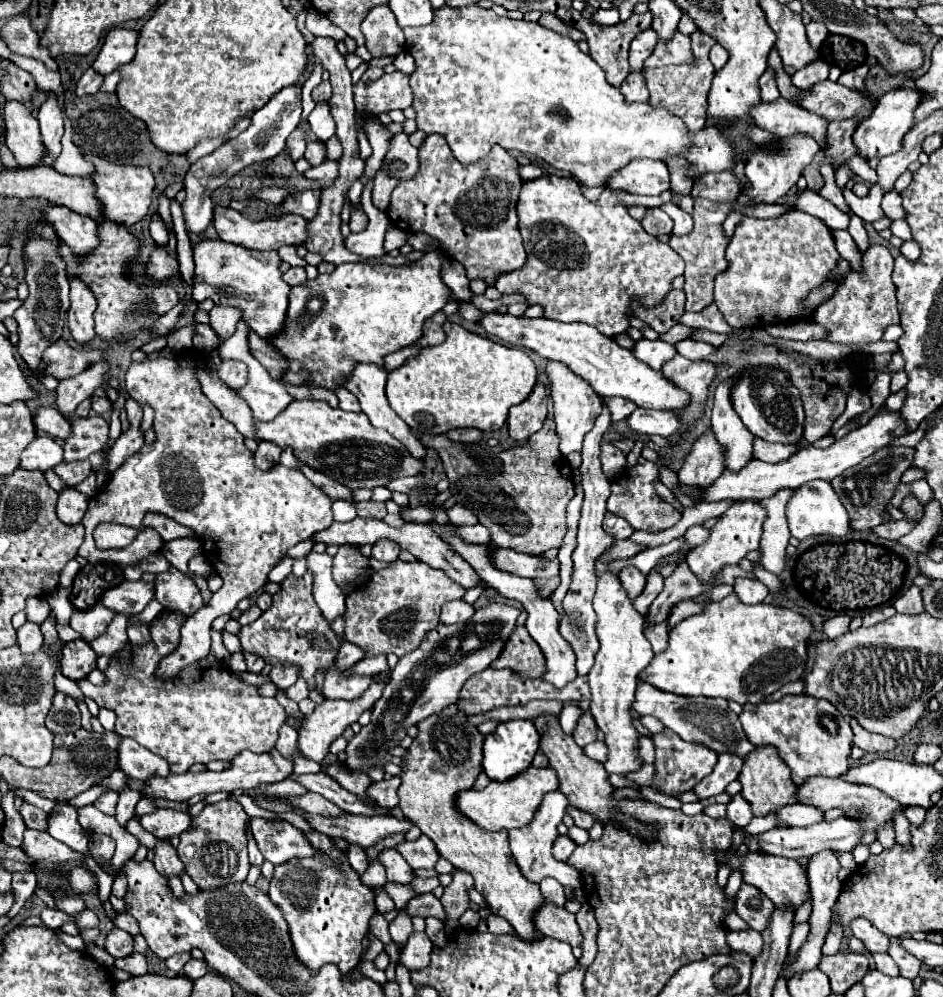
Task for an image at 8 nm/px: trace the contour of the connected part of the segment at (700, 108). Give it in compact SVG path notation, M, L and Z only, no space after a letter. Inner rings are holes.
M696 30L692 36L692 56L694 56L694 64L678 64L678 66L662 66L662 68L646 68L644 80L648 84L650 90L650 100L648 104L652 108L664 108L668 112L672 112L674 116L678 116L680 120L684 120L686 124L686 134L688 136L696 136L704 124L706 124L706 110L708 110L708 90L710 90L710 82L714 76L714 66L708 60L708 52L710 48L716 44L716 38Z

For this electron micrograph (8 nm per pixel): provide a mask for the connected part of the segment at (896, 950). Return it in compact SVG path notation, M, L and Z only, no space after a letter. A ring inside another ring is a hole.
M890 938L890 948L888 948L888 954L894 958L894 962L898 964L900 968L900 976L904 978L910 978L914 980L918 976L918 970L920 970L920 962L914 954L910 954L908 950L902 948L902 942L896 940L896 938Z

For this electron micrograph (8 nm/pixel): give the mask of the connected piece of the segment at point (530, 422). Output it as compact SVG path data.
M536 384L532 394L522 404L510 408L506 424L512 440L524 442L534 432L538 432L538 428L542 428L542 422L546 420L546 402L548 402L546 388L542 384Z

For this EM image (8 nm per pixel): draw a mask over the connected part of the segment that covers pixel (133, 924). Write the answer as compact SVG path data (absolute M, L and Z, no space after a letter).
M118 914L116 920L114 920L114 924L116 924L120 930L124 930L124 932L128 932L128 934L132 934L132 936L140 934L138 920L136 920L134 916L130 916L130 914Z

